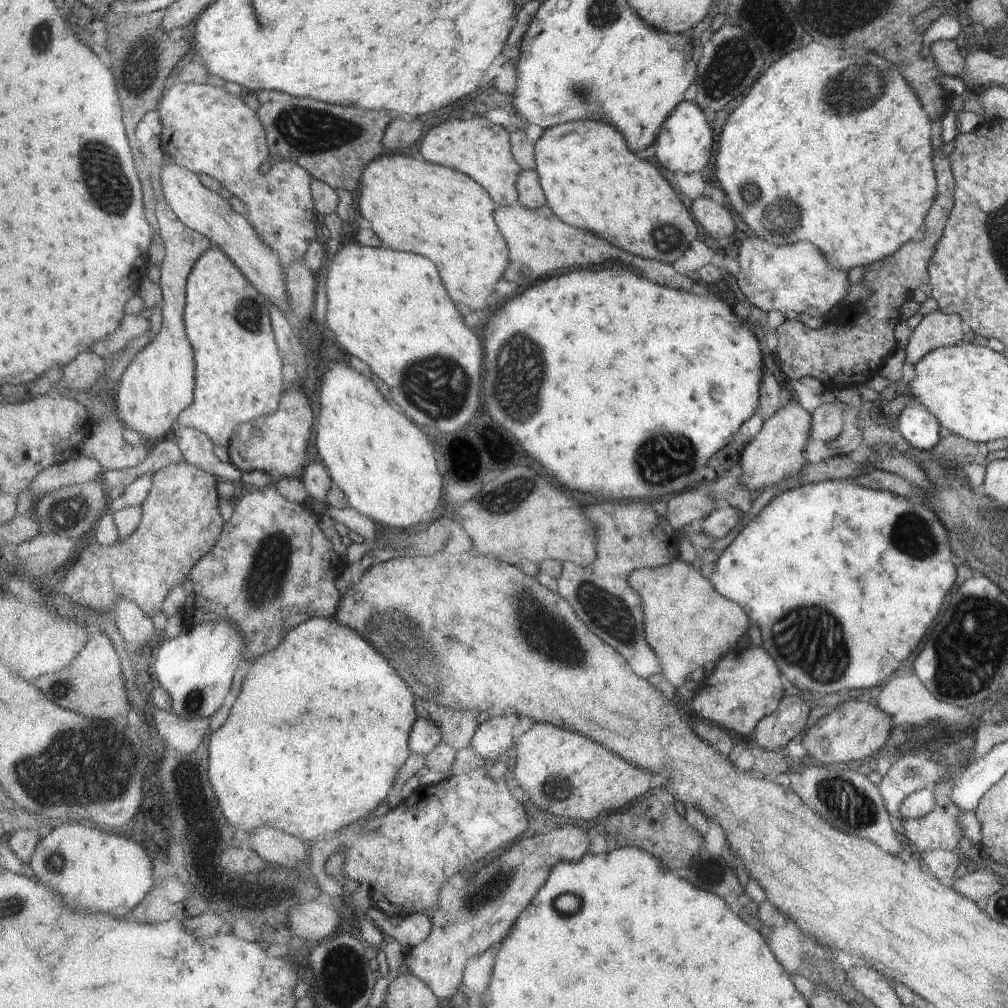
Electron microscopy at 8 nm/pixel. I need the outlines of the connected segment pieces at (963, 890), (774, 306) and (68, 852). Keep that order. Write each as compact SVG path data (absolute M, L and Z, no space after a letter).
M970 870L969 873L960 878L953 877L946 884L961 896L975 903L1001 889L1000 881L996 874L991 875Z
M753 235L744 239L737 251L739 271L735 282L747 300L761 310L777 310L782 315L804 312L813 318L826 317L827 312L841 302L850 285L846 272L827 264L819 249L798 242L778 247Z
M69 821L56 828L51 834L41 839L36 846L35 854L30 862L33 879L48 886L73 908L73 910L91 910L105 912L111 916L125 918L131 914L153 888L153 859L137 842L125 838L115 831L101 832L99 828L91 828L88 822Z

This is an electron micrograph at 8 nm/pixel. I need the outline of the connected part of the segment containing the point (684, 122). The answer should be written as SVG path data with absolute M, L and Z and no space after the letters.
M683 101L673 114L663 123L662 131L656 140L655 156L666 169L685 174L703 173L703 166L709 162L713 148L713 134L705 122L701 109L692 101Z

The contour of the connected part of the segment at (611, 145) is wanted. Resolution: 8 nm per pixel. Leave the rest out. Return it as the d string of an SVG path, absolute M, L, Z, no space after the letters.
M573 122L548 128L535 143L537 172L548 205L563 222L603 236L631 254L673 265L696 239L697 226L661 170L635 156L625 136L605 122Z

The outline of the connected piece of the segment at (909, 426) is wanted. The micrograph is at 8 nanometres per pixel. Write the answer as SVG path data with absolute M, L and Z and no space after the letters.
M917 402L905 407L900 412L896 425L899 434L902 436L899 441L902 445L911 445L913 448L917 448L917 450L929 450L929 448L933 448L939 442L939 423L932 418L926 408L923 408Z

